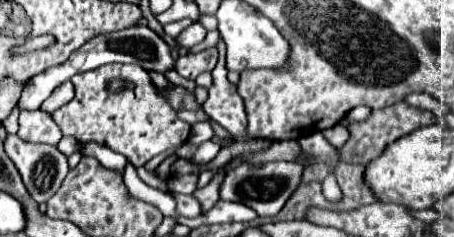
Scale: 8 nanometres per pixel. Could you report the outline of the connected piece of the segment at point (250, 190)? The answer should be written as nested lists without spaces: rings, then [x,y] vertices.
[[[272,161],[272,163],[262,163],[262,165],[242,163],[240,167],[226,171],[224,181],[220,183],[220,199],[244,203],[256,209],[260,217],[272,217],[284,207],[284,203],[296,191],[296,187],[302,181],[302,173],[304,173],[304,167],[294,161]]]

